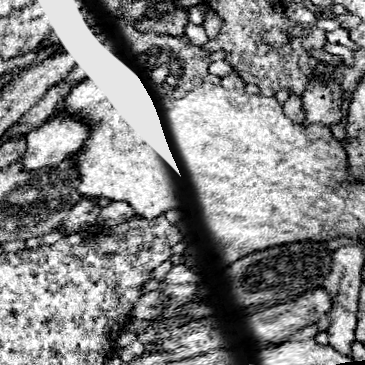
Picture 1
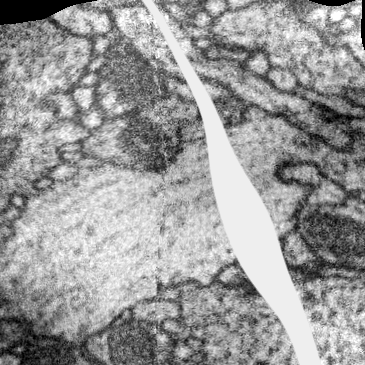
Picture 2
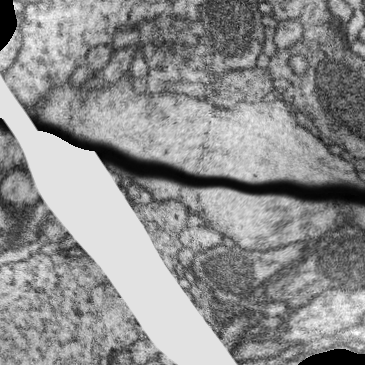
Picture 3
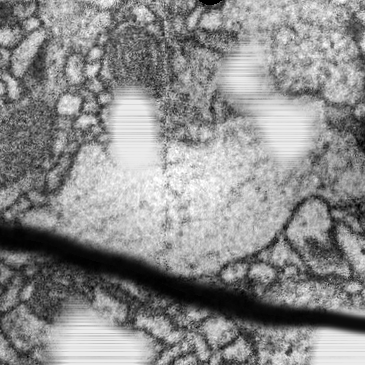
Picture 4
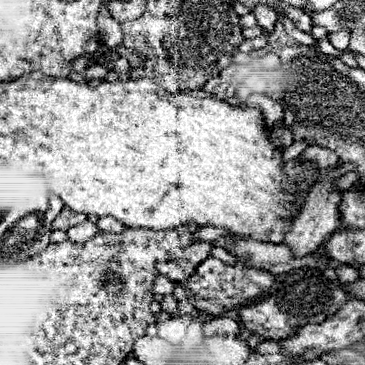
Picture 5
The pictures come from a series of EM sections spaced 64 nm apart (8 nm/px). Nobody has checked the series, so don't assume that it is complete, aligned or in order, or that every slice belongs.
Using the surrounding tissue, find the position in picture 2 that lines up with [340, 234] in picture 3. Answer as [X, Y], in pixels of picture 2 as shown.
[58, 339]

